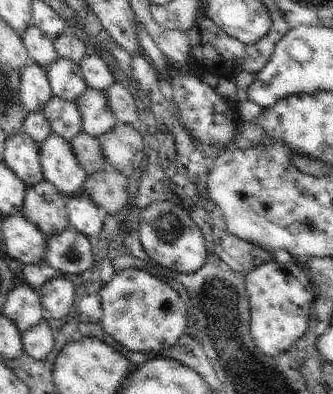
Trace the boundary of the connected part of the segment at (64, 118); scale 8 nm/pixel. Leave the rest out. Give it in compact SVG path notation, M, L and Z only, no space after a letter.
M53 96L42 113L51 127L52 133L71 142L82 133L82 118L75 102Z

